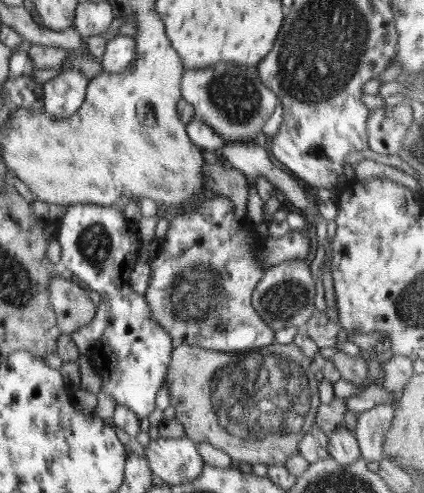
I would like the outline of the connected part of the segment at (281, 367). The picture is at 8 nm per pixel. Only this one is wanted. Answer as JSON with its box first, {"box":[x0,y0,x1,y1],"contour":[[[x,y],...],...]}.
{"box":[167,343,321,467],"contour":[[[272,343],[258,349],[248,350],[247,352],[209,352],[206,349],[196,347],[193,345],[180,345],[172,351],[171,363],[168,367],[167,387],[170,390],[170,405],[176,410],[175,417],[182,423],[186,435],[196,444],[210,443],[214,447],[221,449],[228,454],[232,460],[239,462],[250,463],[252,466],[256,463],[264,463],[268,467],[284,463],[287,458],[292,457],[293,454],[298,453],[298,445],[304,434],[308,433],[313,428],[316,419],[316,412],[321,406],[320,396],[318,396],[318,379],[316,379],[316,367],[312,358],[306,357],[302,350],[294,343],[292,344],[278,344]]]}

